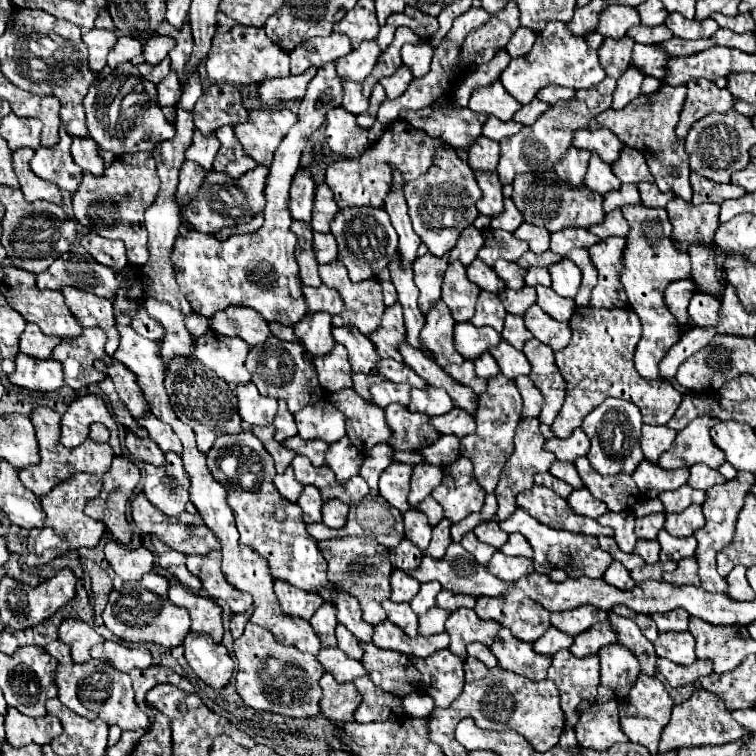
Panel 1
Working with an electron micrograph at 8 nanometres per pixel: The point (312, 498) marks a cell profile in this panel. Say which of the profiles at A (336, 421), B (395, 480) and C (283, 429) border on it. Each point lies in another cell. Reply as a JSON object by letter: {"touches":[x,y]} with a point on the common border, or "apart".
{"A":"apart","B":"apart","C":"apart"}

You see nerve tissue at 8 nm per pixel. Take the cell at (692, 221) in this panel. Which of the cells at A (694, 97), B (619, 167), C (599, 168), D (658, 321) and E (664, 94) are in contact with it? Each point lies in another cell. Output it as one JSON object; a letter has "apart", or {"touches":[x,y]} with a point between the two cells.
{"A":"apart","B":"apart","C":"apart","D":{"touches":[671,233]},"E":{"touches":[682,198]}}

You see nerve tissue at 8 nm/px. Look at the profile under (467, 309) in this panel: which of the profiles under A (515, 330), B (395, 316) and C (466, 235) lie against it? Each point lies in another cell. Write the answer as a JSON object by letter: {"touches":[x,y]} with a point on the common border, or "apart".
{"A":"apart","B":"apart","C":{"touches":[459,261]}}

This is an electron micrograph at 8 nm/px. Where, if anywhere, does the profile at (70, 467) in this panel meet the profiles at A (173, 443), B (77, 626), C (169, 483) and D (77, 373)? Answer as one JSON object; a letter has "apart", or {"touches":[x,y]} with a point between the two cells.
{"A":"apart","B":"apart","C":"apart","D":"apart"}

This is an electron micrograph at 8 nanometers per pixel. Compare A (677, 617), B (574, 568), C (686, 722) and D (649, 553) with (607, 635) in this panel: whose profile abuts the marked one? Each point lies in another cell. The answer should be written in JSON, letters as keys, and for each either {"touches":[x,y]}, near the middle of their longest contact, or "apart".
{"A":"apart","B":"apart","C":"apart","D":"apart"}

